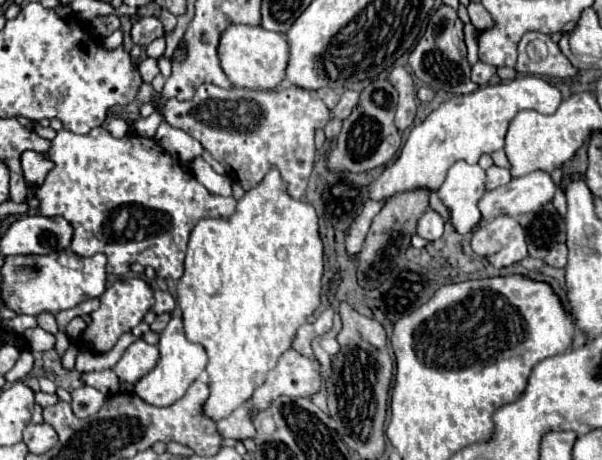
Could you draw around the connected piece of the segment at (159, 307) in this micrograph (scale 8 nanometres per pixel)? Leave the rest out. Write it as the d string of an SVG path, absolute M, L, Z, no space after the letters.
M156 289L156 291L154 291L154 297L156 297L156 303L154 303L152 311L154 311L156 315L160 315L160 313L172 313L172 309L176 307L176 301L172 299L170 293L164 293L164 291Z

